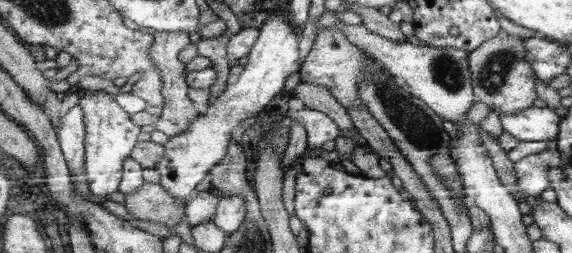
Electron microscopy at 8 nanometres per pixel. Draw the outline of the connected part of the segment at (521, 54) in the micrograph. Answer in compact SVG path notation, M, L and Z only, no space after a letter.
M501 31L497 37L485 41L475 51L468 53L468 56L477 101L487 103L491 110L505 115L515 115L533 107L533 101L537 99L536 75L534 68L526 59L527 49L523 47L521 37L509 37Z

